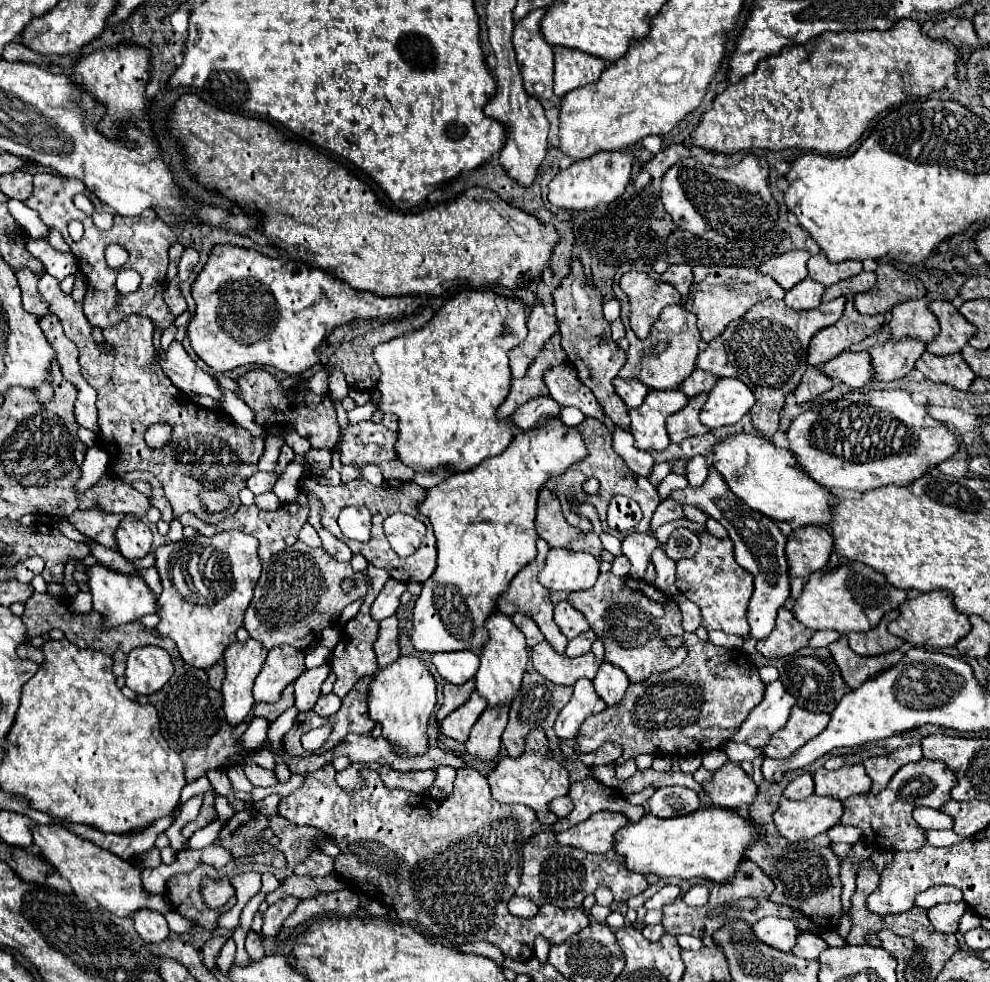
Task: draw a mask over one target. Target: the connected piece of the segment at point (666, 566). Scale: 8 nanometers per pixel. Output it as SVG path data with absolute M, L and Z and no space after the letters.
M657 547L651 555L651 563L655 565L657 571L655 587L659 591L665 591L667 595L677 595L679 589L675 587L675 561L669 559L661 547Z

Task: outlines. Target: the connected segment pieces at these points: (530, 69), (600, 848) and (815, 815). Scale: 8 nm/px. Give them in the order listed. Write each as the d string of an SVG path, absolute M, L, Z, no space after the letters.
M547 9L531 11L515 23L513 47L523 75L525 91L539 101L553 99L553 49L541 35L541 19Z
M599 811L599 813L593 813L587 821L557 833L555 839L561 845L577 847L585 853L607 853L611 851L609 847L613 847L615 831L625 825L627 825L625 815Z
M809 795L803 801L781 797L779 809L773 813L773 823L781 837L789 841L805 841L835 827L841 815L843 803L831 797Z

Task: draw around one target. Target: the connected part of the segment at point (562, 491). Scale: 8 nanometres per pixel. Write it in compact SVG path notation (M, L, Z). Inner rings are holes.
M585 419L577 429L581 431L581 435L583 435L583 439L585 439L585 445L587 445L587 449L589 449L589 457L587 457L585 461L573 465L573 467L571 467L569 471L565 471L561 477L553 477L553 479L549 479L545 487L551 489L551 491L561 499L561 507L563 507L563 511L571 513L569 495L573 495L575 499L581 497L581 495L583 495L581 485L583 485L587 479L595 477L595 479L599 481L599 495L583 495L581 499L583 499L585 503L591 503L591 505L597 507L599 517L601 517L601 523L603 523L603 529L605 529L607 533L619 537L621 541L623 541L627 535L631 535L631 533L645 533L645 531L649 531L649 523L651 523L653 511L655 511L657 505L661 503L661 499L659 499L659 495L657 495L657 489L655 489L647 479L635 475L635 473L625 465L625 461L613 451L613 445L611 445L611 433L609 433L609 429L607 429L601 421L597 421L597 419ZM615 495L627 495L627 497L635 499L635 501L641 505L643 519L639 521L639 525L637 525L635 529L631 529L631 531L623 531L623 533L621 533L621 531L615 531L615 529L611 529L611 527L607 525L607 505L609 505L609 501L611 501Z

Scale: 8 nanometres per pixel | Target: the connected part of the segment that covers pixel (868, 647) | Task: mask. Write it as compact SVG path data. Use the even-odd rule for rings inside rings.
M889 611L875 629L869 629L865 633L849 633L849 647L859 655L881 655L899 649L905 641L887 631L887 625L897 619L897 615L899 611Z

